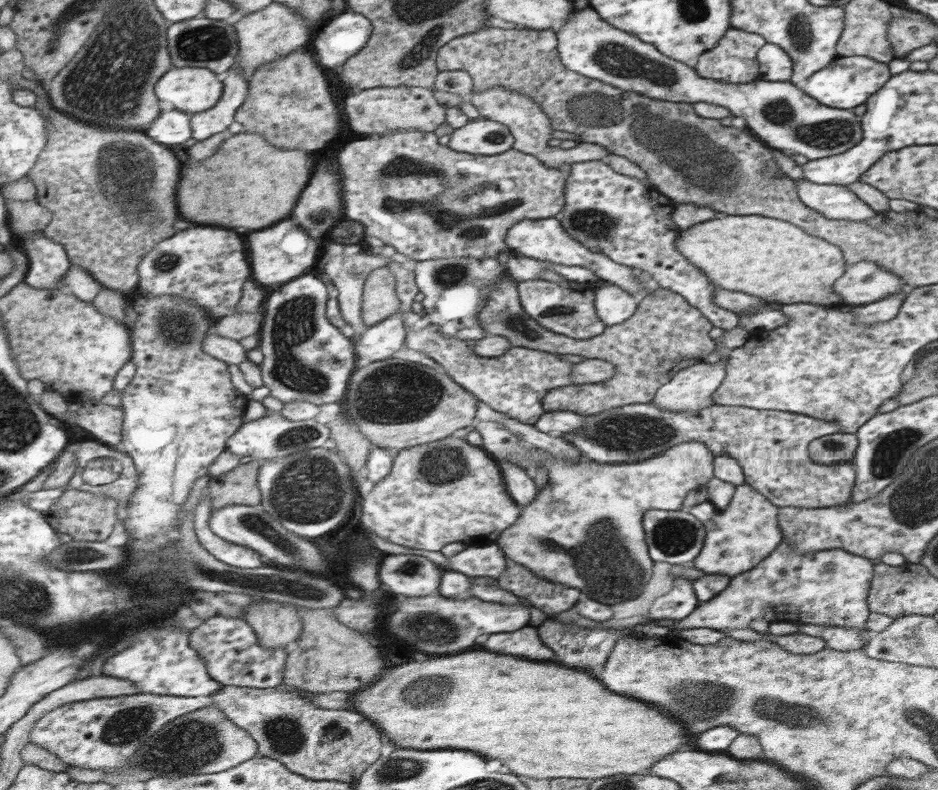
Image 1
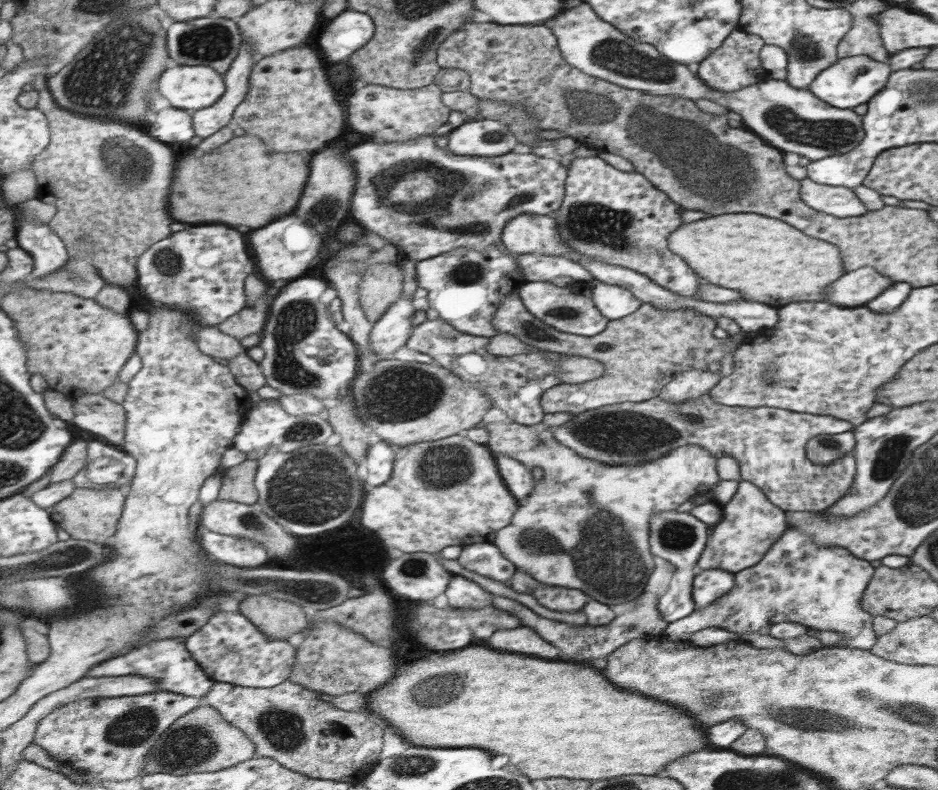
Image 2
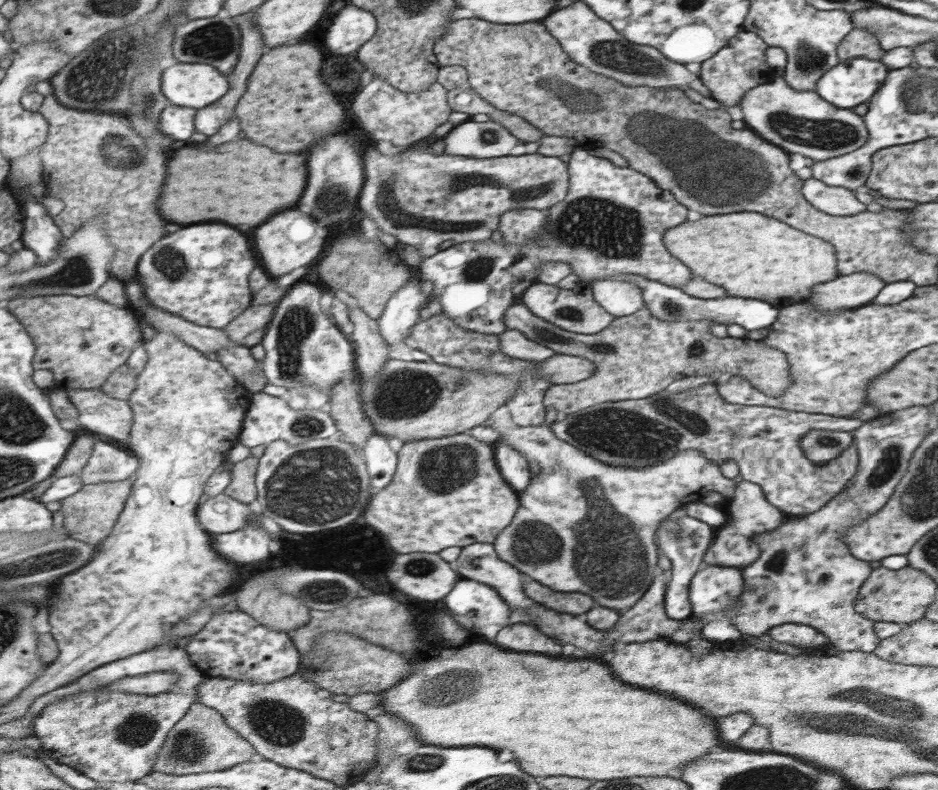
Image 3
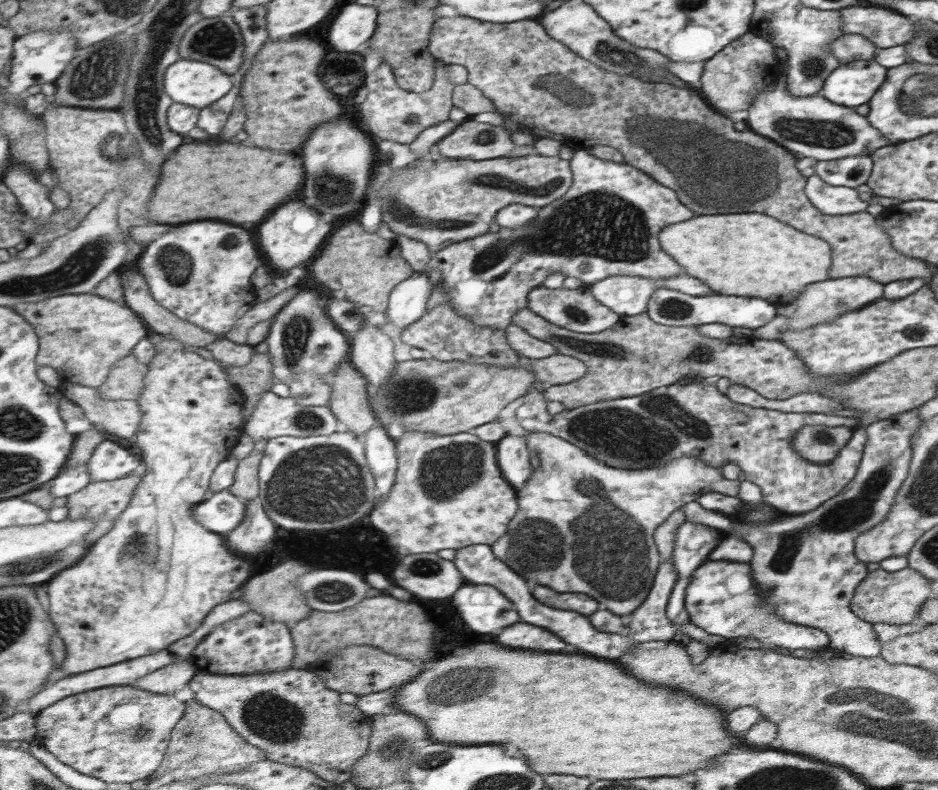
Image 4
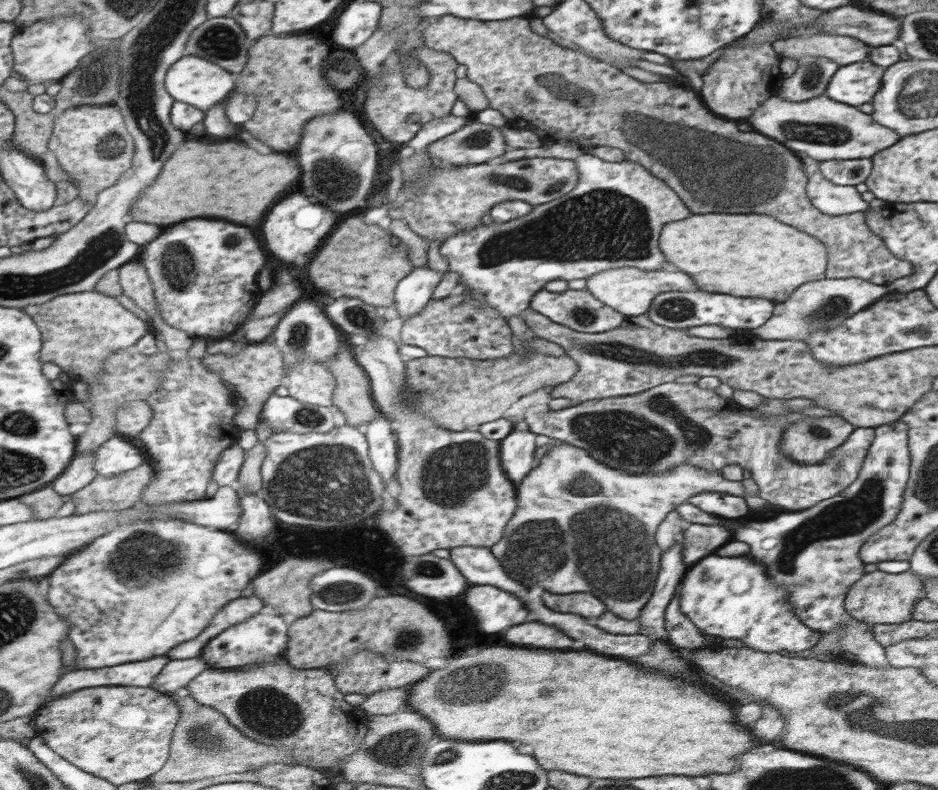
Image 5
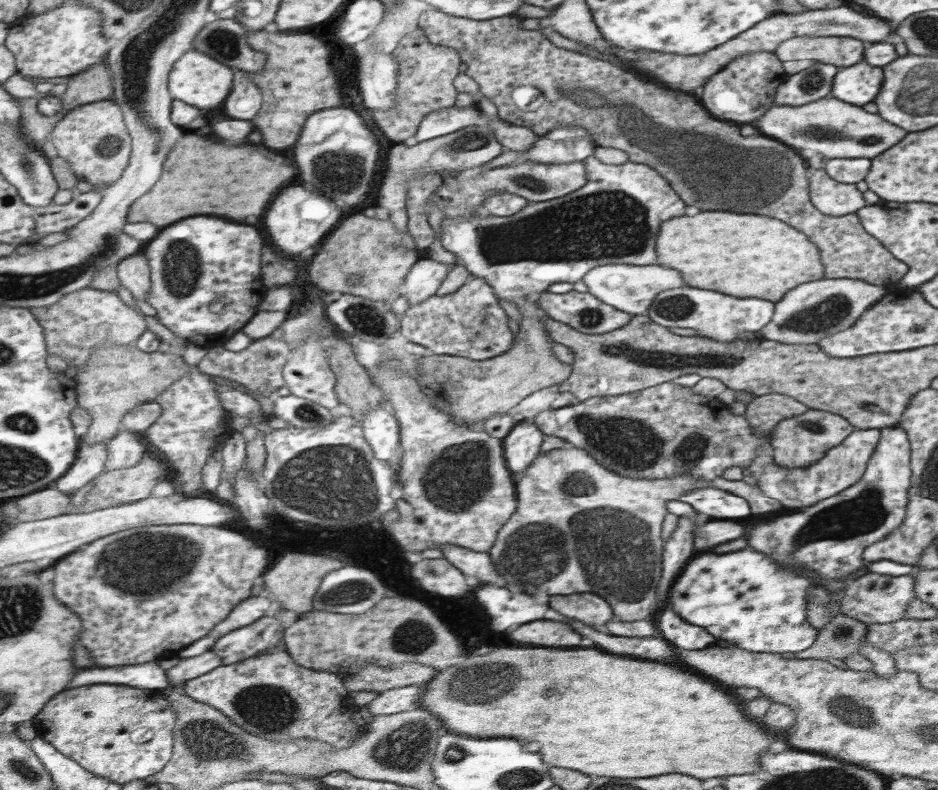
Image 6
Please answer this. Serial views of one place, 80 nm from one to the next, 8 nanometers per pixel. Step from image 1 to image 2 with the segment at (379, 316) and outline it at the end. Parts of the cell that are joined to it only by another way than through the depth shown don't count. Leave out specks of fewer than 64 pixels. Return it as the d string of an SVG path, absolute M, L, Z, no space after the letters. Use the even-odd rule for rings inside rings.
M376 264L361 276L361 305L372 323L395 305L402 291L402 272L394 264Z

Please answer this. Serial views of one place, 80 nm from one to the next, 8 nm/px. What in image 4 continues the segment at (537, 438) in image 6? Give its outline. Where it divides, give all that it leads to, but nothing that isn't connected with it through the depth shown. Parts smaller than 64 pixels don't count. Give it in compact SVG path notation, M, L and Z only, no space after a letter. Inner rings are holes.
M504 435L497 442L497 462L501 474L514 489L524 487L525 481L531 474L529 466L529 448L522 436Z

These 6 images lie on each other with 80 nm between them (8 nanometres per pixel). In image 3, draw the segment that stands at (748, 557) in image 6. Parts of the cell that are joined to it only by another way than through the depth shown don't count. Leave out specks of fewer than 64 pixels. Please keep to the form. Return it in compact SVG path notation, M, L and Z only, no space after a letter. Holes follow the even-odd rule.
M702 565L698 570L699 572L690 577L689 604L691 604L691 614L695 614L702 622L699 639L707 642L736 640L741 635L740 630L732 623L729 616L744 588L742 570L715 565ZM782 624L766 630L771 641L790 644L792 647L818 647L827 643L825 635L813 627L801 624Z

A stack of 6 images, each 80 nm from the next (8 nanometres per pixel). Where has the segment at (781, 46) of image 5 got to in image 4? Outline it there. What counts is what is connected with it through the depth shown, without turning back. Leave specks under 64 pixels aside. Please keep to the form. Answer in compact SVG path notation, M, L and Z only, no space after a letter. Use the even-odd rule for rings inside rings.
M843 34L833 41L831 44L831 53L833 58L839 64L856 61L857 59L873 59L878 47L871 42L865 40L861 34Z

